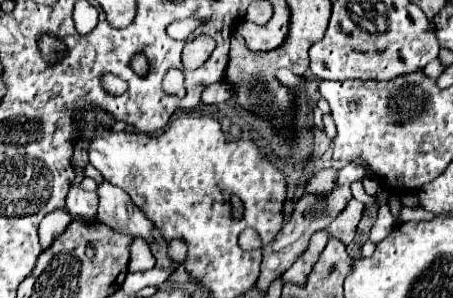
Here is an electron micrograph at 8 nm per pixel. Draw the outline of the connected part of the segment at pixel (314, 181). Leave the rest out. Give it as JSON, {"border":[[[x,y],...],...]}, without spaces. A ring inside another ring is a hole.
{"border":[[[322,169],[310,179],[310,183],[306,185],[306,193],[328,193],[334,187],[334,179],[336,179],[334,169]]]}

